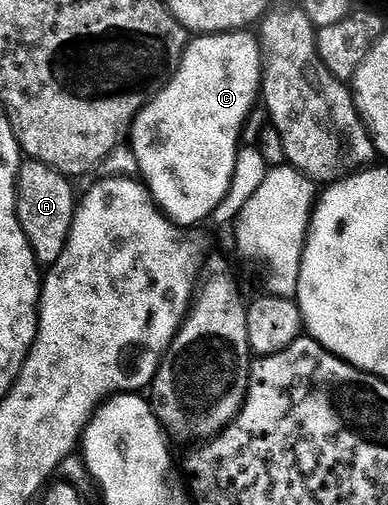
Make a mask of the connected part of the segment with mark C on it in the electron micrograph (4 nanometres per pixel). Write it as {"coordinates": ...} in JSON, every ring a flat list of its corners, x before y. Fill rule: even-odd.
{"coordinates":[[232,31,230,33,209,33,206,35,195,35,187,42,187,49,183,53,181,63,175,68,175,73,167,81,167,84,148,100,143,110,135,116,134,121,129,126,129,144,131,150,135,152,135,157,142,163,142,172,147,172,146,184,151,190,152,197,155,198,160,209,180,227,195,227,198,221,203,221,212,216,215,208,225,199,226,193,230,189,231,176,234,171,234,163,237,146,241,141,241,134,251,117,257,102,261,97,261,86,263,84,263,63,265,60,264,50,259,44,259,38,251,31]]}

